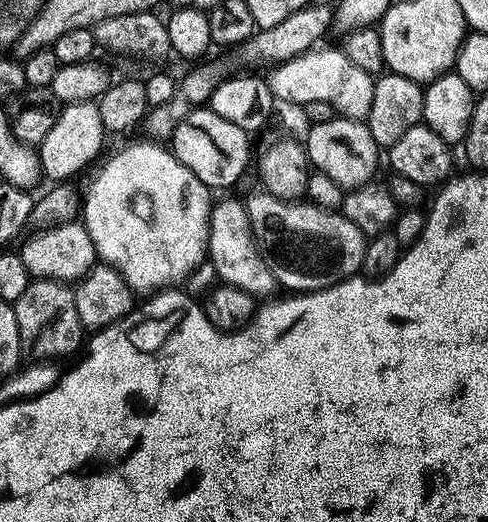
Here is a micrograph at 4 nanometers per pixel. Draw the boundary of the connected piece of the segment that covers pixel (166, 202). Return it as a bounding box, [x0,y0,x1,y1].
[80,139,211,294]

